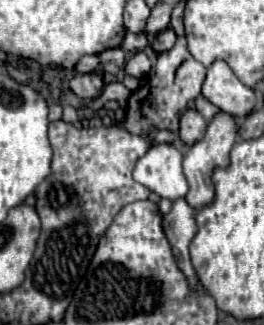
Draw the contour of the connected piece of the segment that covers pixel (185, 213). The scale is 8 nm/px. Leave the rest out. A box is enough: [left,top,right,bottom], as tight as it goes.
[162,198,198,286]

